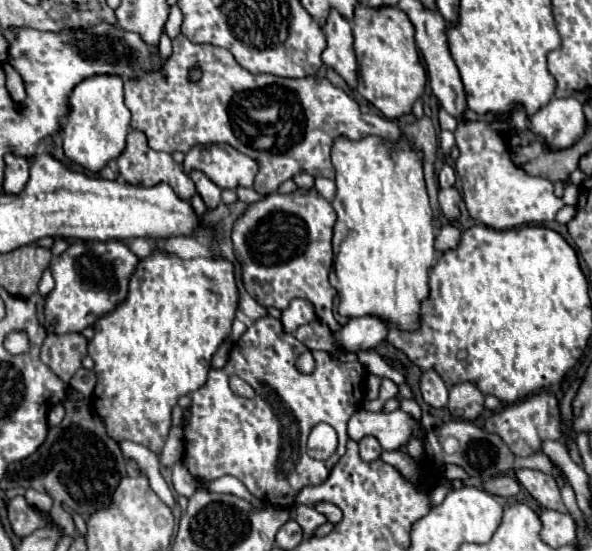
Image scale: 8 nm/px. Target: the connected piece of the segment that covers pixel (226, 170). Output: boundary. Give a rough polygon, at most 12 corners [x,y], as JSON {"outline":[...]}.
{"outline":[[229,144],[197,146],[183,170],[219,188],[253,186],[259,166]]}

